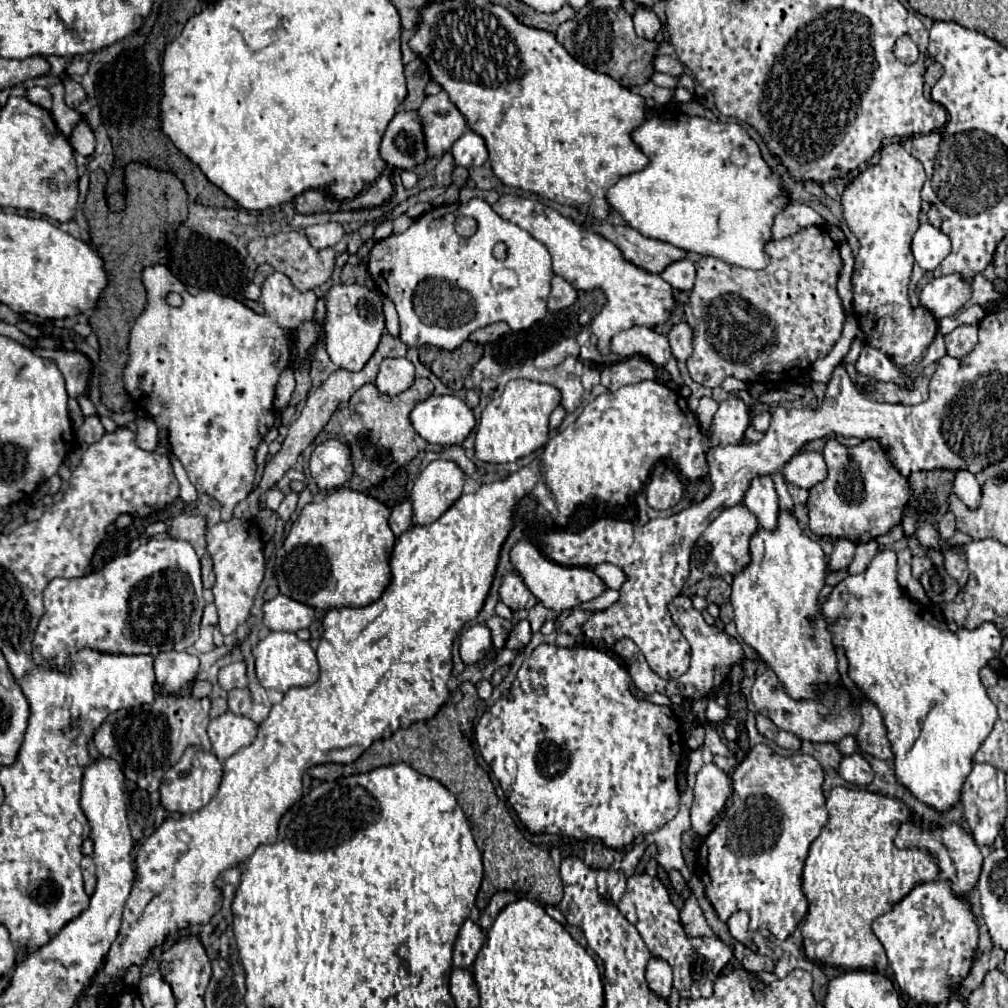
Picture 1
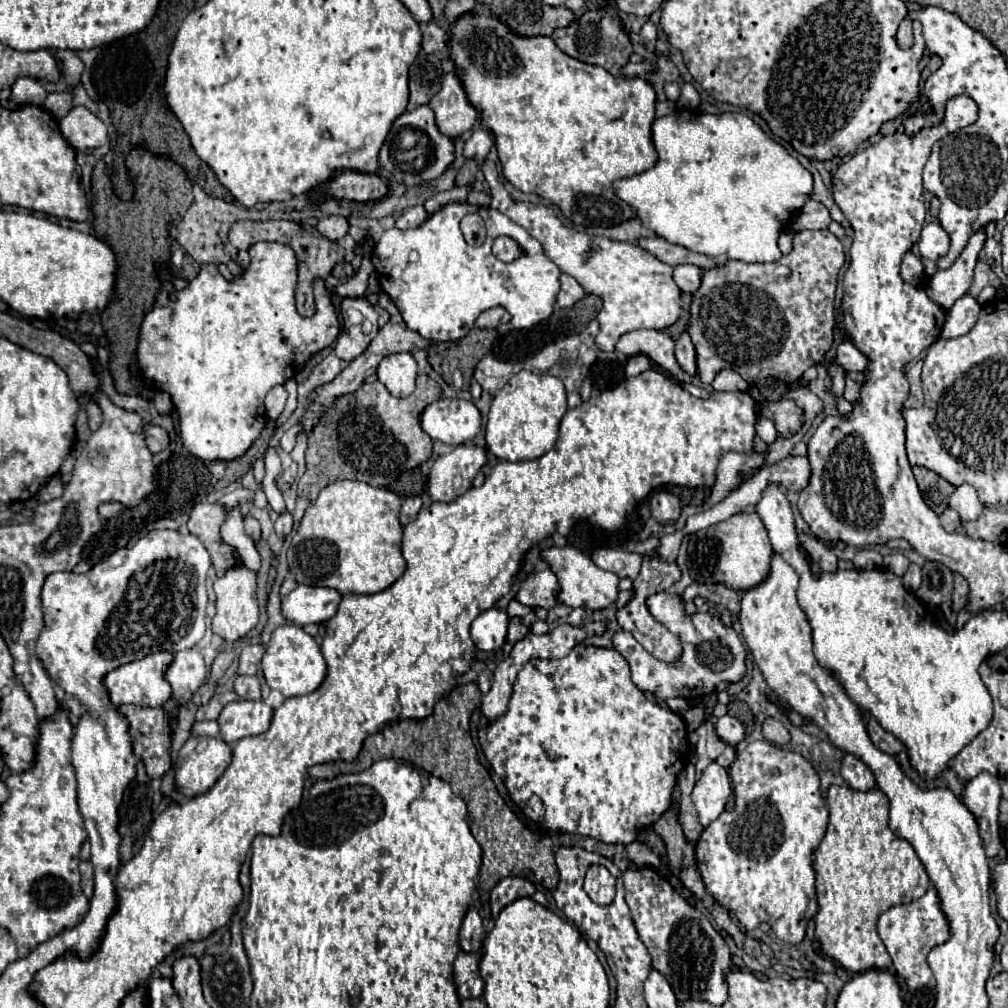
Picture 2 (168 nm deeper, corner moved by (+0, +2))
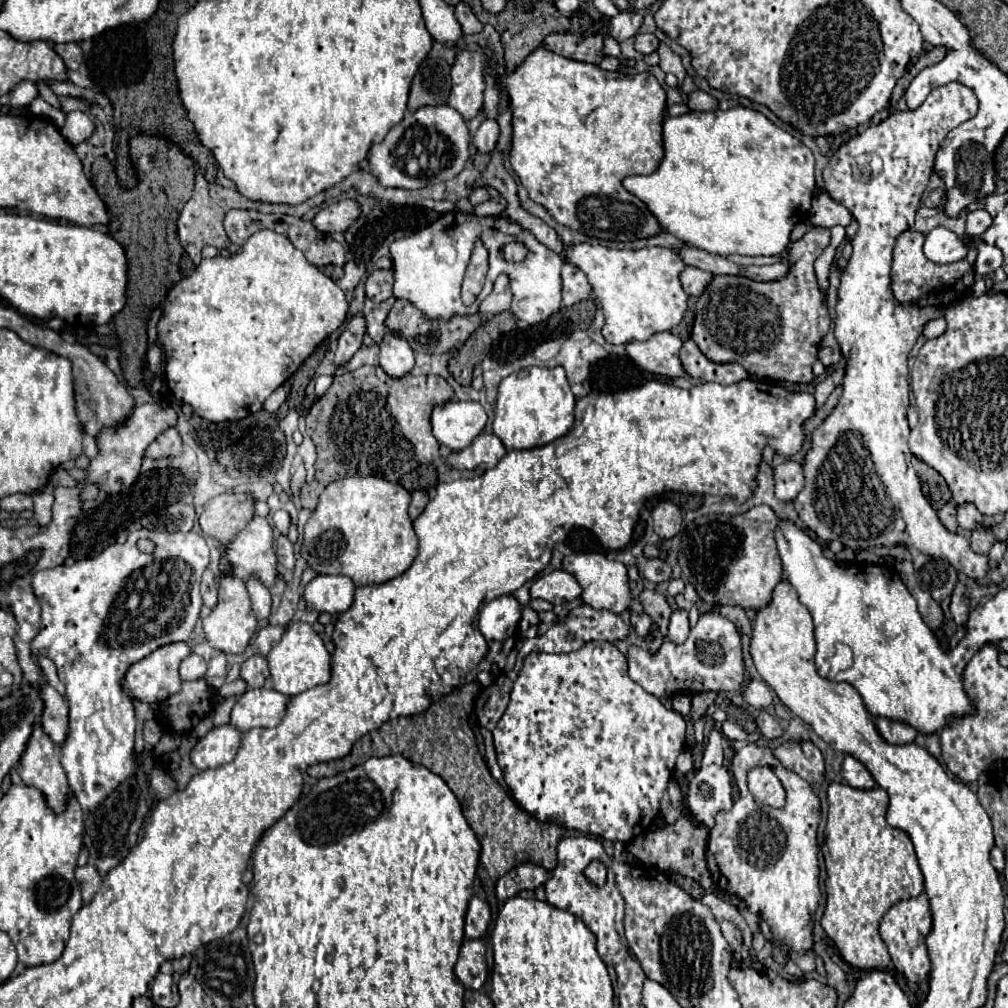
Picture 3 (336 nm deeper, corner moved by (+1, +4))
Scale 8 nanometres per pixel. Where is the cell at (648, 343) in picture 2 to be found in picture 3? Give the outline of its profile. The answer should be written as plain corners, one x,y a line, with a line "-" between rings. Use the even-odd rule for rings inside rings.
657,332
649,340
633,340
625,344
627,356
637,362
643,370
677,378
685,376
685,370
679,360
679,350
681,350
681,338
671,334
671,332

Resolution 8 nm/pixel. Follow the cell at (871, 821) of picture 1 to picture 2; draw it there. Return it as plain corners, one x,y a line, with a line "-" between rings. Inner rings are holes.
830,786
826,803
829,810
828,830
814,852
816,892
820,906
816,916
816,938
820,940
824,954
840,962
850,972
864,972
872,968
884,970
892,964
892,960
876,932
878,916
890,906
918,900
930,886
928,874
914,848
906,840
896,838
888,828
888,798
882,790
874,788
868,792
858,792
850,786

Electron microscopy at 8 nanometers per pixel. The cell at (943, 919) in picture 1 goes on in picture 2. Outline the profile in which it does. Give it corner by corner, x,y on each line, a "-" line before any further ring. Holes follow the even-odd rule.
932,886
928,888
928,892
922,898
918,898
910,904
900,904
900,906
888,908
878,920
878,934
894,962
898,976
904,978
908,988
920,990
920,988
934,984
934,976
926,962
926,956
934,946
938,946
950,938
950,928
948,928
946,916
940,910
938,894

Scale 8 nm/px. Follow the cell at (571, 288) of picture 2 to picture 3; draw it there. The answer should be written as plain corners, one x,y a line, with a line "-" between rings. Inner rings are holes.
565,264
561,270
561,280
563,280
563,304
573,306
579,300
585,300
591,296
591,286
587,282
587,276
573,268
571,264

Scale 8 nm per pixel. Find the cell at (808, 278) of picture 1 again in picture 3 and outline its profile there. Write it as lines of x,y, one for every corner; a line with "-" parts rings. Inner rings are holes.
811,228
801,240
789,242
787,258
783,262
791,266
787,274
779,280
755,282
743,276
715,276
695,304
695,324
691,330
691,340
711,362
737,362
751,376
775,382
813,382
815,376
811,372
811,366
817,362
819,346
831,326
827,298
825,292
819,288
813,262
821,256
829,242
831,232
827,228

